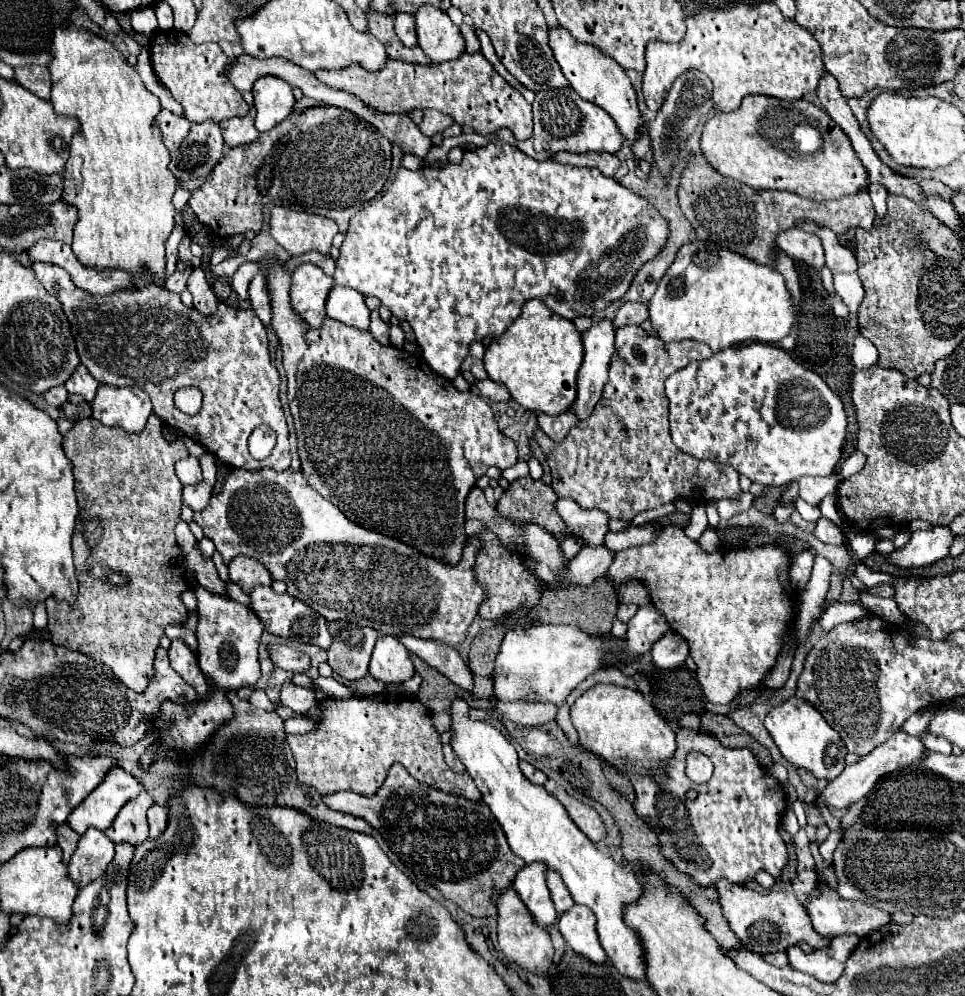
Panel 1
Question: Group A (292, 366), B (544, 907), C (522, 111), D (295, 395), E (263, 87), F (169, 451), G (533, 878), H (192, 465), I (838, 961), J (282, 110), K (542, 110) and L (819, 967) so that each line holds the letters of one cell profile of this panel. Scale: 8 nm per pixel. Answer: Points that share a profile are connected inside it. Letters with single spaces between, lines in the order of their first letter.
A D
B G
C
E J
F
H
I L
K

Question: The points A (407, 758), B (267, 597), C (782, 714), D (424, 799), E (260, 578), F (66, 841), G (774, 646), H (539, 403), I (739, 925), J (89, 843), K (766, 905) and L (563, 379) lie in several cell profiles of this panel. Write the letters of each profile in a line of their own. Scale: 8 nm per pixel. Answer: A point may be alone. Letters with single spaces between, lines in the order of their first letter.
A
B
C
D
E
F
G
H L
I K
J

